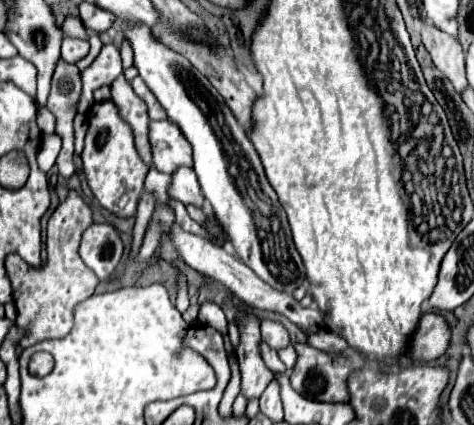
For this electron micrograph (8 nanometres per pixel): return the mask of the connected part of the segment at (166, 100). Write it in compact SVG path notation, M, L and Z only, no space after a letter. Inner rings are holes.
M143 25L129 27L125 29L125 39L131 41L135 51L135 67L141 79L167 111L167 119L171 119L191 143L193 169L197 173L201 193L211 203L219 225L223 225L223 231L235 249L235 255L265 283L273 285L273 289L293 293L305 279L305 265L293 245L285 209L269 185L259 153L249 141L245 129L237 123L225 101L221 101L217 89L209 85L207 77L193 69L185 57L153 39L151 29L145 29Z

